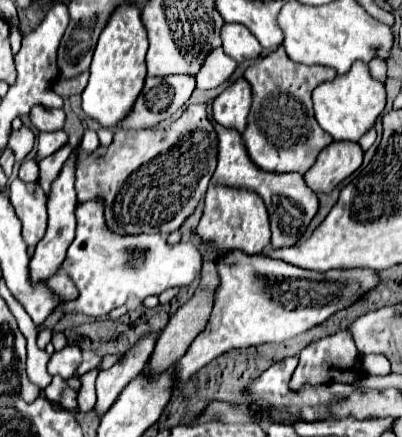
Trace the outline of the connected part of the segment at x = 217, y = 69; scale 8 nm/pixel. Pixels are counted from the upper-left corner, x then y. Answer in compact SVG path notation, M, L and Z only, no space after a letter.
M221 48L213 50L197 74L197 88L211 90L221 86L231 78L235 68L237 68L237 62L233 62L233 58L229 58Z

